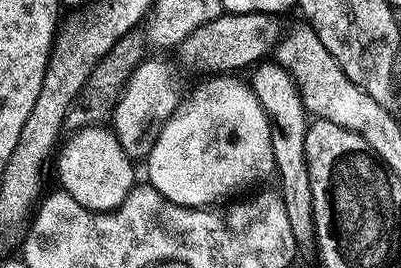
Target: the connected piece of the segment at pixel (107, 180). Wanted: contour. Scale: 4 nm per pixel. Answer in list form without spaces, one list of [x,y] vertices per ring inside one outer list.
[[[91,125],[75,130],[68,142],[65,140],[59,150],[60,159],[56,171],[60,175],[59,188],[69,193],[78,204],[92,213],[110,213],[119,208],[132,193],[137,184],[133,158],[122,151],[116,134],[104,125]]]

